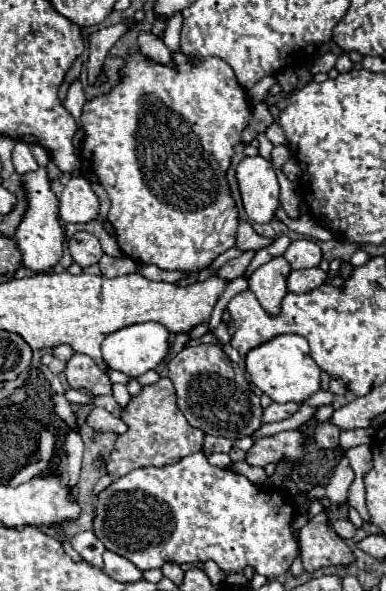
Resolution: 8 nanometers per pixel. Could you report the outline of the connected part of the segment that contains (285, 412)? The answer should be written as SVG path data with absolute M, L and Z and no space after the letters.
M270 403L266 409L264 409L264 417L262 421L264 423L276 423L276 421L282 421L282 419L288 419L292 417L296 411L298 411L298 403Z

